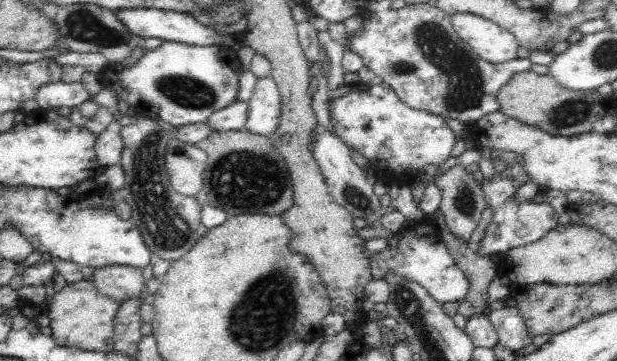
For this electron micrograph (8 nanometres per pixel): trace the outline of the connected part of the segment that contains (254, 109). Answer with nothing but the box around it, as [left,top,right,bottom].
[246,76,281,135]

